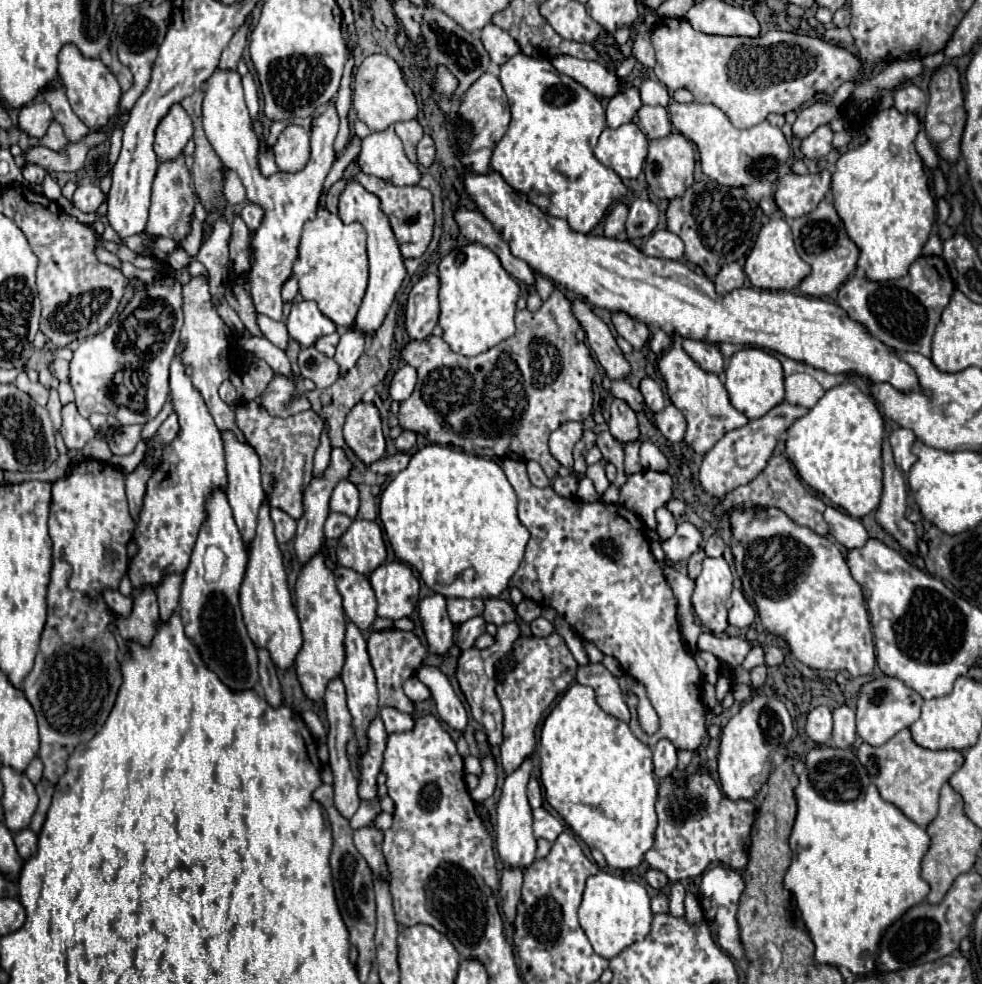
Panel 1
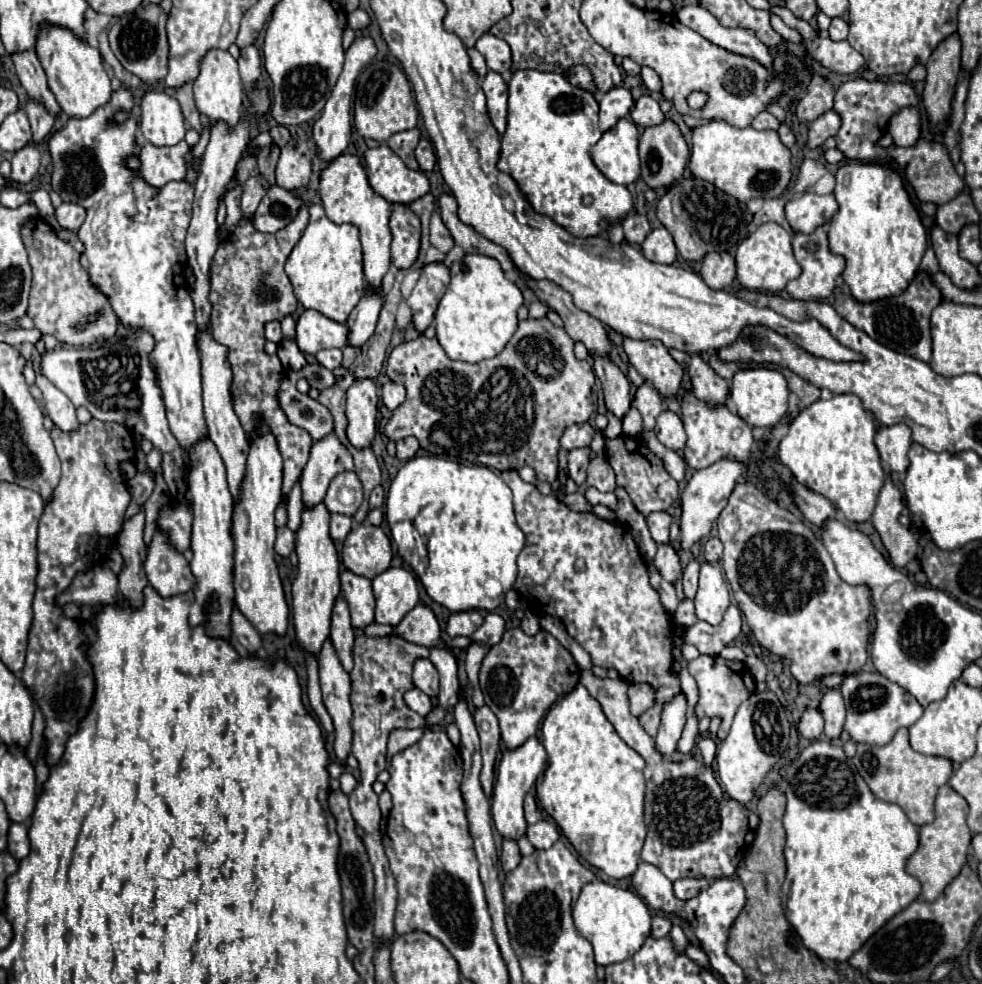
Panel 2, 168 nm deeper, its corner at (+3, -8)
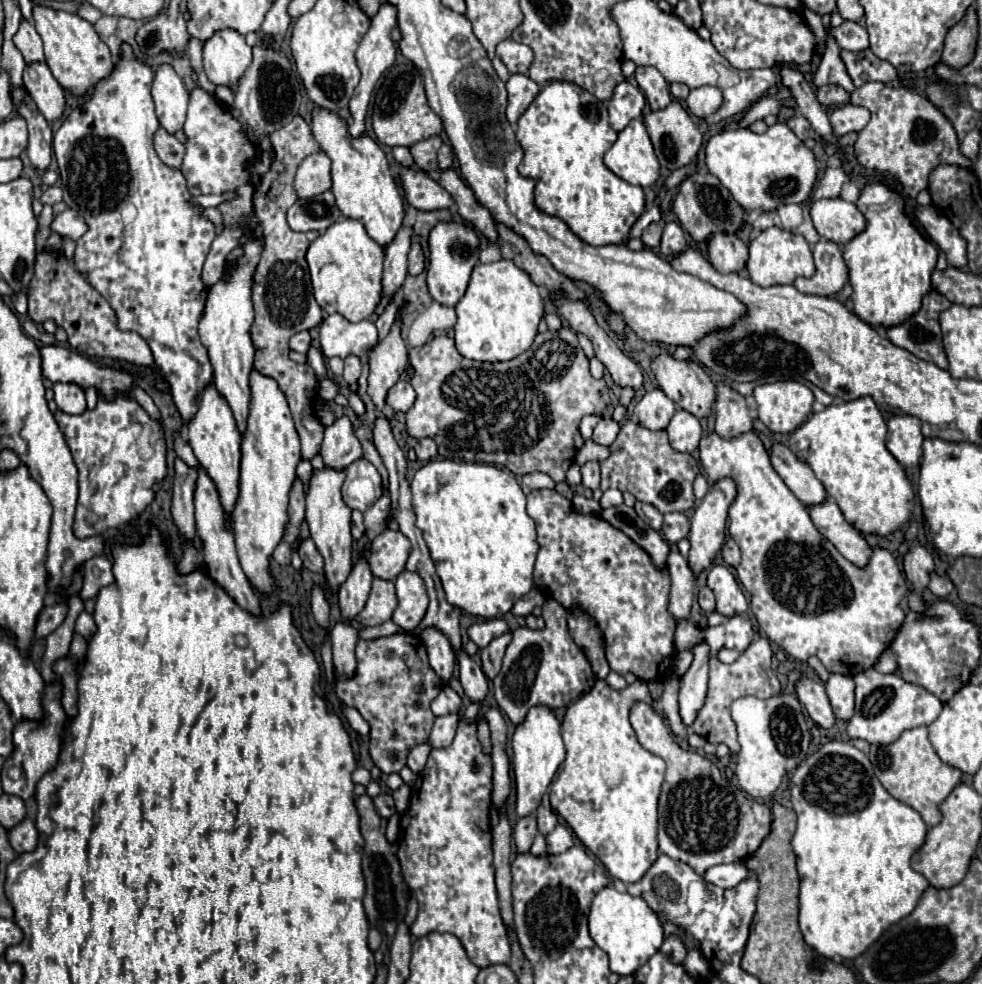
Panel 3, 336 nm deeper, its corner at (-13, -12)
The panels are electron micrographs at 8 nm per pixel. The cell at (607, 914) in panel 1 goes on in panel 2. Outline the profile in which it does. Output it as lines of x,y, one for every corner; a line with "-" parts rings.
594,880
582,888
572,910
572,918
578,934
592,944
596,964
600,966
610,966
632,958
632,954
636,954
636,950
640,950
644,940
650,936
652,918
648,906
634,892
610,886
602,880

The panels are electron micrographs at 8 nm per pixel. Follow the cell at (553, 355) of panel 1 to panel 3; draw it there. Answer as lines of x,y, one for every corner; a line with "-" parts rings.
562,326
560,330
556,332
544,332
544,334
538,334
534,344
522,352
520,356
508,360
508,362
496,362
496,364
490,364
490,362
476,362
476,360
468,360
464,358
456,346
454,346
454,340
448,338
448,336
436,336
434,340
426,342
424,346
418,346
418,348
410,348
408,350
408,358
410,358
410,366
414,370
412,378
410,378
410,384
414,386
416,390
416,402
414,406
406,412
406,432
408,436
420,440
420,438
432,438
436,444
438,444
438,452
440,456
448,458
448,460
460,460
460,462
478,462
478,464
494,464
494,466
504,466
508,468
514,476
522,478
524,474
530,474
530,472
544,472
548,474
554,482
564,482
566,480
566,472
568,468
572,466
574,462
574,454
576,454
576,448
574,448
574,434
578,432
578,426
580,426
580,420
588,414
602,414
606,410
606,406
610,404
610,390
606,386
606,380
604,378
594,378
590,374
590,368
588,368
588,358
584,354
584,350
580,348
578,344
578,338
576,338
576,332
572,332
568,326

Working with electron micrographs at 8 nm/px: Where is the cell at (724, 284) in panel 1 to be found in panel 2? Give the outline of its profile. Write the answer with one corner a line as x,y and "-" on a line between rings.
708,252
702,258
700,276
714,290
724,290
736,278
736,262
728,252

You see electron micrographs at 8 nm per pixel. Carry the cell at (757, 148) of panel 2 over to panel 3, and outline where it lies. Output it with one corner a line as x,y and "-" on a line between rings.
776,122
764,134
756,134
750,128
724,130
708,140
704,152
708,172
714,174
746,210
772,210
780,204
800,204
810,196
818,176
812,150
808,150
784,122

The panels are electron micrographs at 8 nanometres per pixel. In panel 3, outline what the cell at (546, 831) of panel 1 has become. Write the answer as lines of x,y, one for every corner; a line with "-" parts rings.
558,824
548,836
546,836
546,844
548,844
548,854
560,854
564,850
568,850
574,842
572,842
572,832

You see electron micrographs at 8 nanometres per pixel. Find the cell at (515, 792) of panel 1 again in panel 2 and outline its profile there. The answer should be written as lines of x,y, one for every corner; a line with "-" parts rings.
530,736
524,744
520,744
514,750
504,750
500,764
498,764
498,774
496,774
496,784
494,784
494,794
492,794
492,818
494,824
498,828
498,832
504,838
520,838
526,834
526,820
524,820
524,810
522,810
522,802
524,796
528,794
528,790
534,786
538,774
546,768
546,748
544,744
536,738

